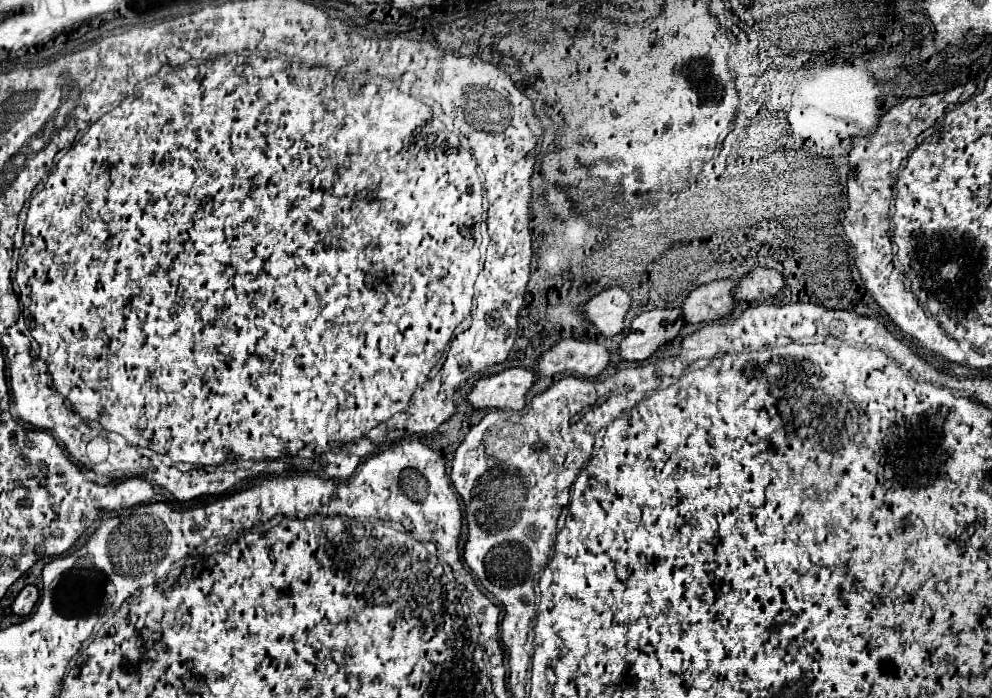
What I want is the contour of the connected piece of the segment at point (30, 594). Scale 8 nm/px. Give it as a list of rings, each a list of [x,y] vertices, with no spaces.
[[[27,584],[27,586],[17,594],[17,598],[13,600],[13,604],[11,604],[11,612],[17,614],[17,616],[27,616],[27,614],[31,612],[31,608],[35,606],[37,596],[39,596],[37,588],[35,588],[33,584]]]

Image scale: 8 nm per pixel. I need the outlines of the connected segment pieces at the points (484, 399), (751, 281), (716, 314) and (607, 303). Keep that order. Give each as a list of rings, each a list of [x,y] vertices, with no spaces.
[[[509,368],[499,374],[481,376],[467,392],[467,404],[473,410],[521,410],[525,394],[537,380],[529,368]]]
[[[751,268],[749,274],[737,280],[733,288],[733,296],[743,302],[763,302],[767,298],[777,296],[787,288],[785,276],[773,268]]]
[[[715,280],[711,284],[697,286],[693,292],[685,296],[681,304],[683,320],[709,322],[733,312],[733,296],[731,296],[733,286],[735,286],[733,280]]]
[[[609,288],[589,298],[579,312],[603,336],[615,336],[623,330],[623,316],[629,308],[629,302],[629,296],[621,288]]]

